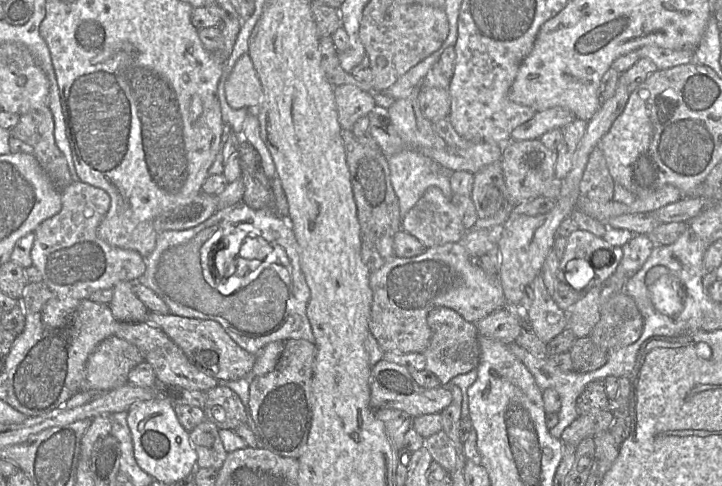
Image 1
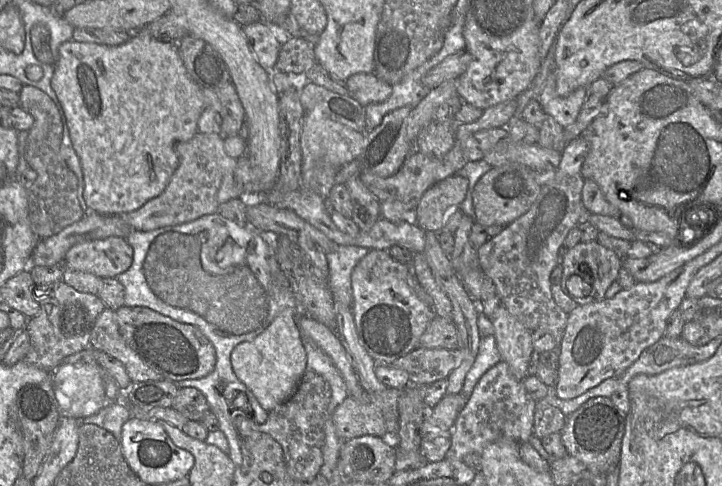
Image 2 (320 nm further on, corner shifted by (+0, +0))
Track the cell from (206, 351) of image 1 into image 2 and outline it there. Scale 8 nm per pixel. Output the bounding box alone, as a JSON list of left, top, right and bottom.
[115,306,216,382]

